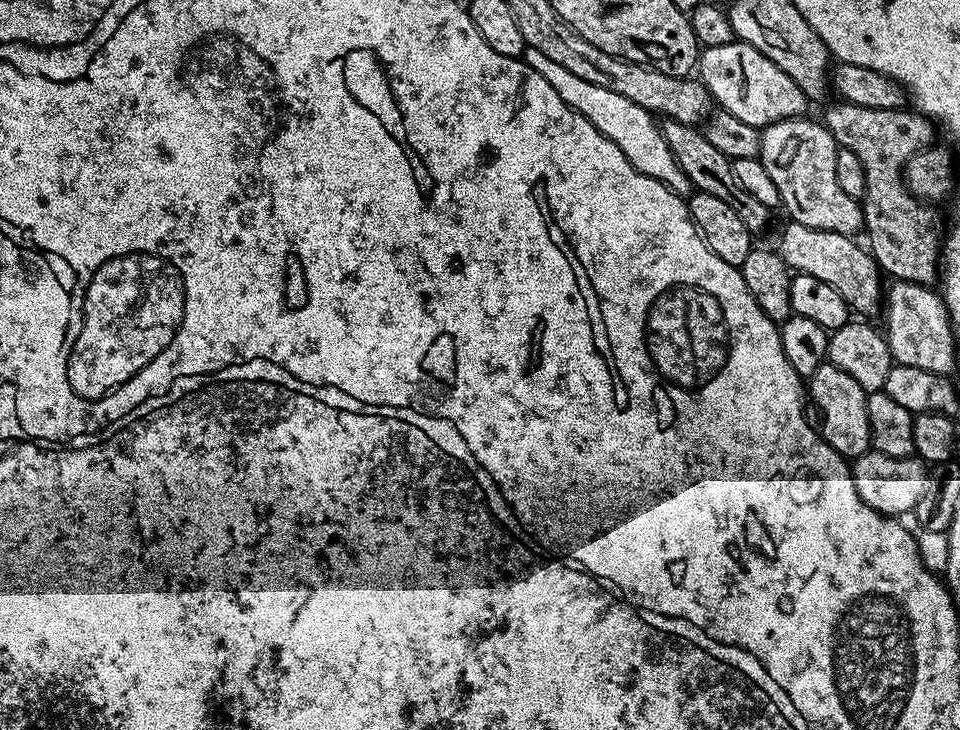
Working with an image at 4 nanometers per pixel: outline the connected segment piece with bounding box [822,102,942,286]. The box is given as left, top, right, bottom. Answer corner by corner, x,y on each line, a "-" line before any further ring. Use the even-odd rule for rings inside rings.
835,102
822,115
824,127
830,130
830,134
836,139
839,147
850,150
858,158
862,166
862,174
866,178
866,190
862,207
864,209
863,235
868,235
866,247
871,252
876,265
881,273
892,275
893,281
905,280
925,286
935,285
938,280
938,253
942,248
942,232
936,229
936,212
931,203
920,200
917,196
908,191
904,185
904,178
901,169
908,159
918,154
923,148
933,147
937,129
929,117
919,111
901,110
891,108
890,110
870,110
857,104
847,102

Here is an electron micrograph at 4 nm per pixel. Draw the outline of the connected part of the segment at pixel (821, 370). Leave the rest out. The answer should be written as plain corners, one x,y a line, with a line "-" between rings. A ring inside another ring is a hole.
826,362
818,366
818,370
814,370
814,374
807,381
806,396
814,412
816,407
816,412
820,415
820,435
839,456
855,458
872,448
870,414
866,410
868,393
862,390
862,386
858,386
858,382
854,382
854,378
850,378
850,374

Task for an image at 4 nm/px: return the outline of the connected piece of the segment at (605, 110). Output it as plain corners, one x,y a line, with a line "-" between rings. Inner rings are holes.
525,47
522,59
531,68
538,70
538,74
546,78
546,82
550,82
550,86
566,102
566,106
575,108
576,112
586,117
600,133
610,138
610,142
614,142
614,146
618,146
618,150
626,154
626,158
639,172
667,184
677,194
687,191
686,174
682,174
678,162
674,162
674,154
670,154
666,138
662,138
659,123
654,119
653,113
646,112
642,106
630,102
630,98
622,98
622,94
614,94
614,90
605,90
603,86
594,86
583,78
577,78
575,74
570,74
570,70
558,66
558,62
546,58
546,54
541,54
539,50

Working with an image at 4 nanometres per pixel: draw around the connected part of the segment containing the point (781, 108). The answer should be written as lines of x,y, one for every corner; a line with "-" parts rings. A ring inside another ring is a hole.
743,42
703,49
698,56
698,79
700,83
708,87
713,101
723,111
757,130
762,130
767,124
773,124
779,120
795,120
803,117
807,113
804,111
810,107
808,97
798,86
798,82
794,82
794,78
790,78
790,74
786,74
786,70
774,66
774,62
770,62
770,58
766,58
766,54
754,50
754,46

